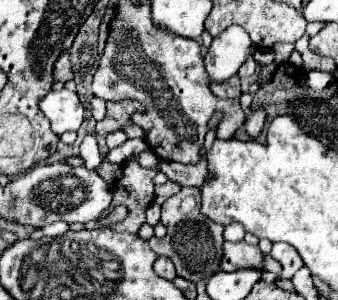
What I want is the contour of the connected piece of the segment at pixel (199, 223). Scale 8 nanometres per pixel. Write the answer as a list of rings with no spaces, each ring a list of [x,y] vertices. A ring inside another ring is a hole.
[[[182,188],[176,196],[168,198],[164,204],[162,204],[162,224],[166,226],[166,236],[164,238],[156,238],[152,236],[150,238],[150,246],[156,254],[160,256],[168,256],[174,266],[176,266],[176,274],[190,280],[190,282],[206,282],[212,274],[216,274],[220,270],[220,260],[222,260],[222,244],[224,244],[224,238],[222,238],[222,226],[208,220],[202,212],[200,212],[200,190],[198,188]],[[188,196],[194,196],[196,200],[196,206],[192,210],[184,210],[182,208],[182,202],[188,198]]]

